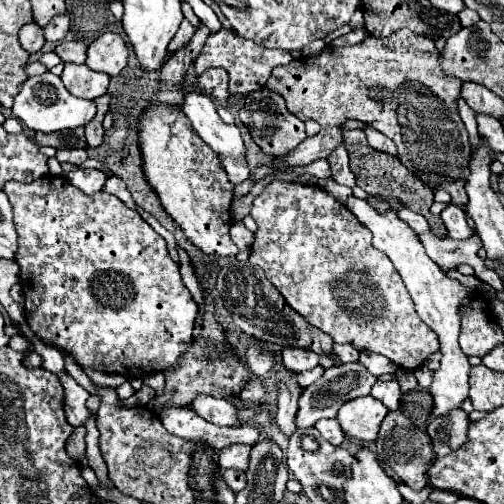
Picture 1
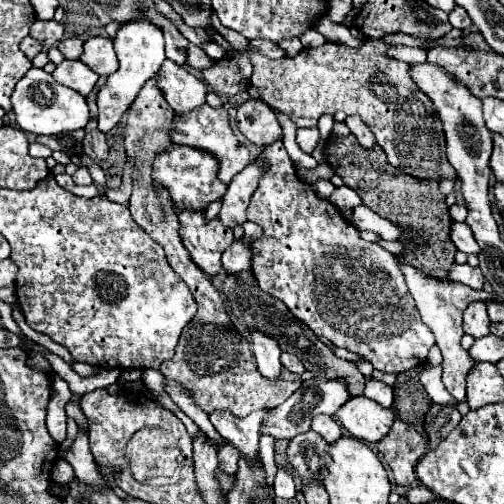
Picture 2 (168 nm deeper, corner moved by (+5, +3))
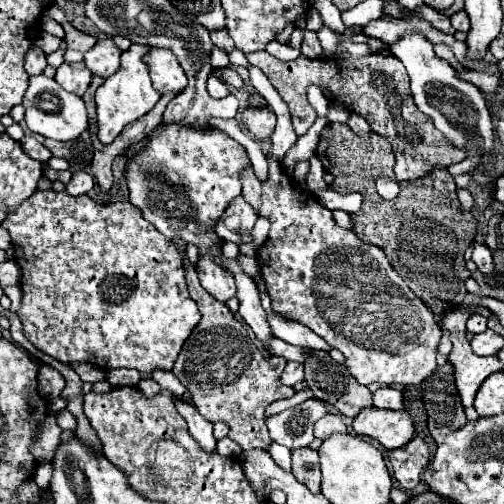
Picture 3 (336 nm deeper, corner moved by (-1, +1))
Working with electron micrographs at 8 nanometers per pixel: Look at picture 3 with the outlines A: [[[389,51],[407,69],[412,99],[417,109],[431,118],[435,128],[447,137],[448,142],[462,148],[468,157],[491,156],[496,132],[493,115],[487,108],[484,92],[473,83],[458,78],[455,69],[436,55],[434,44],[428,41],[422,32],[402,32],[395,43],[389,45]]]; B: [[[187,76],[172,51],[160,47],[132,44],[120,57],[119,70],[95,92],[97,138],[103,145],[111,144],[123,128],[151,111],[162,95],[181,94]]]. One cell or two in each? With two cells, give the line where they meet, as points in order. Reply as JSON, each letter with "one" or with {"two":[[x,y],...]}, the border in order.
{"A":"one","B":{"two":[[150,47],[142,57],[142,60],[147,66],[151,85],[162,94]]}}

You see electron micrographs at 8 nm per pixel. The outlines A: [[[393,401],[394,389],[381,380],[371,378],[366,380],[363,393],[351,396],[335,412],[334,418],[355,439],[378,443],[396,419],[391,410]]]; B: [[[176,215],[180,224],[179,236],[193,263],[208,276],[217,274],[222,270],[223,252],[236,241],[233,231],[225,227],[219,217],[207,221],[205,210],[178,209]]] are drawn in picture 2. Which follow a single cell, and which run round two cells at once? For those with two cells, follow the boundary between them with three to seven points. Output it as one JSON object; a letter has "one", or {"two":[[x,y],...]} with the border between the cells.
{"A":{"two":[[361,394],[375,400],[382,406],[390,408]]},"B":"one"}

